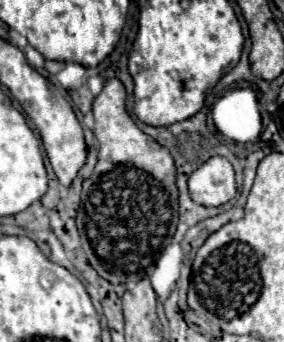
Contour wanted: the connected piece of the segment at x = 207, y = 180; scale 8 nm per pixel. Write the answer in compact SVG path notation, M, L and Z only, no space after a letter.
M224 156L208 158L188 178L188 190L194 202L202 206L220 206L236 196L234 168Z

